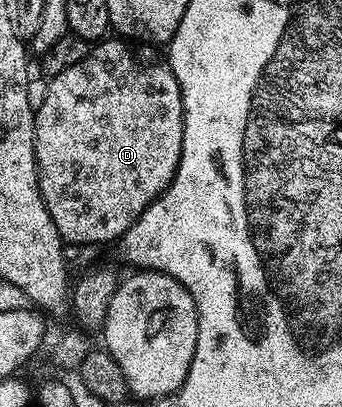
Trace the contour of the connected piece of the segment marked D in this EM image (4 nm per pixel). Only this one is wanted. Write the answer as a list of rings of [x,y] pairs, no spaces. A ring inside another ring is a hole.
[[[102,40],[93,47],[94,50],[83,62],[74,62],[66,66],[54,79],[46,82],[44,100],[34,111],[34,155],[38,165],[38,187],[42,193],[44,204],[52,216],[63,243],[79,242],[82,246],[90,246],[93,242],[110,242],[121,239],[128,227],[138,221],[141,214],[167,190],[175,181],[178,172],[178,160],[184,154],[184,96],[178,87],[175,71],[169,65],[158,62],[145,62],[131,43],[126,40]]]

